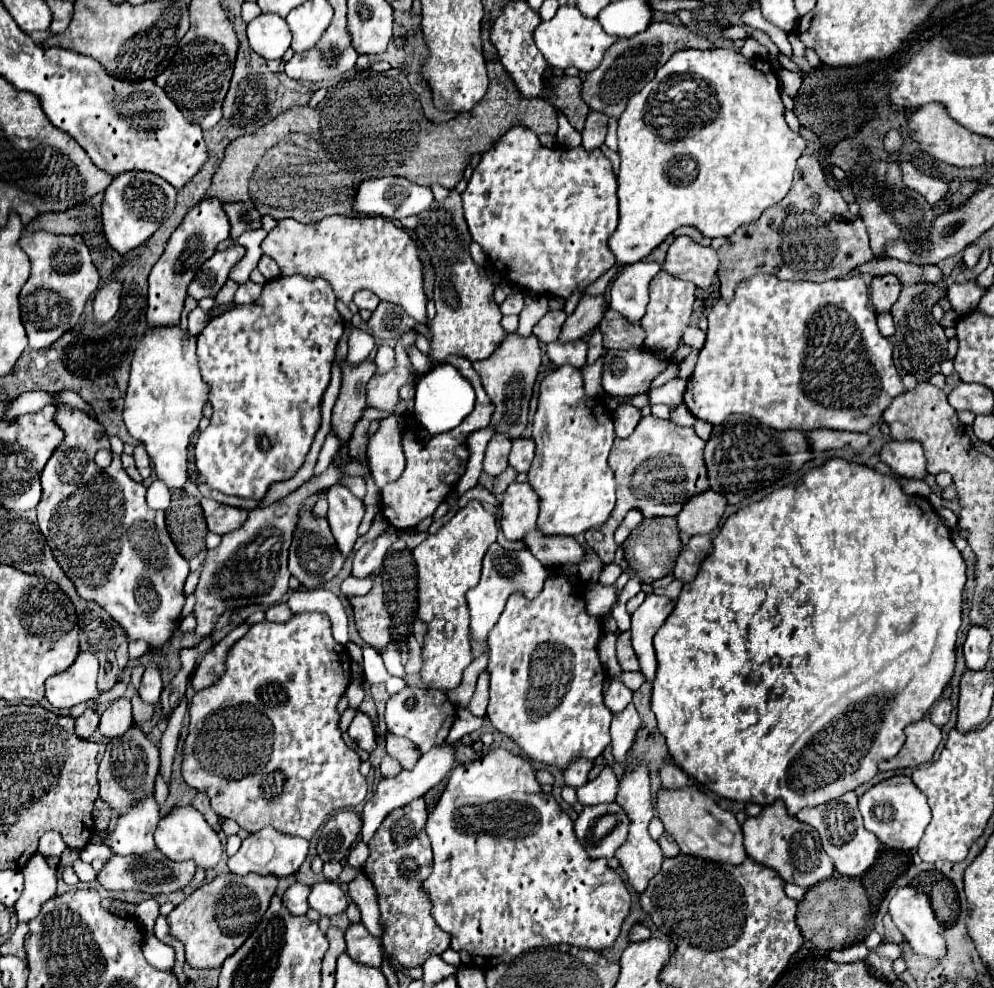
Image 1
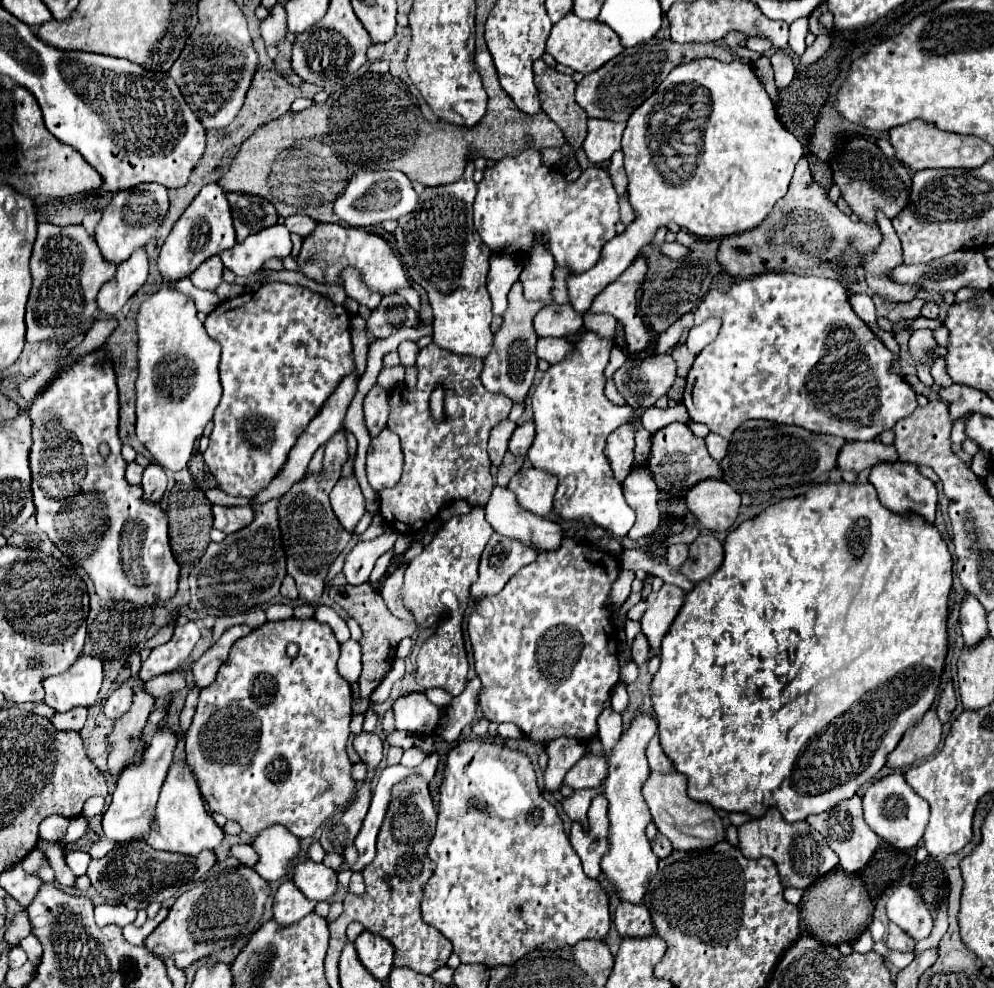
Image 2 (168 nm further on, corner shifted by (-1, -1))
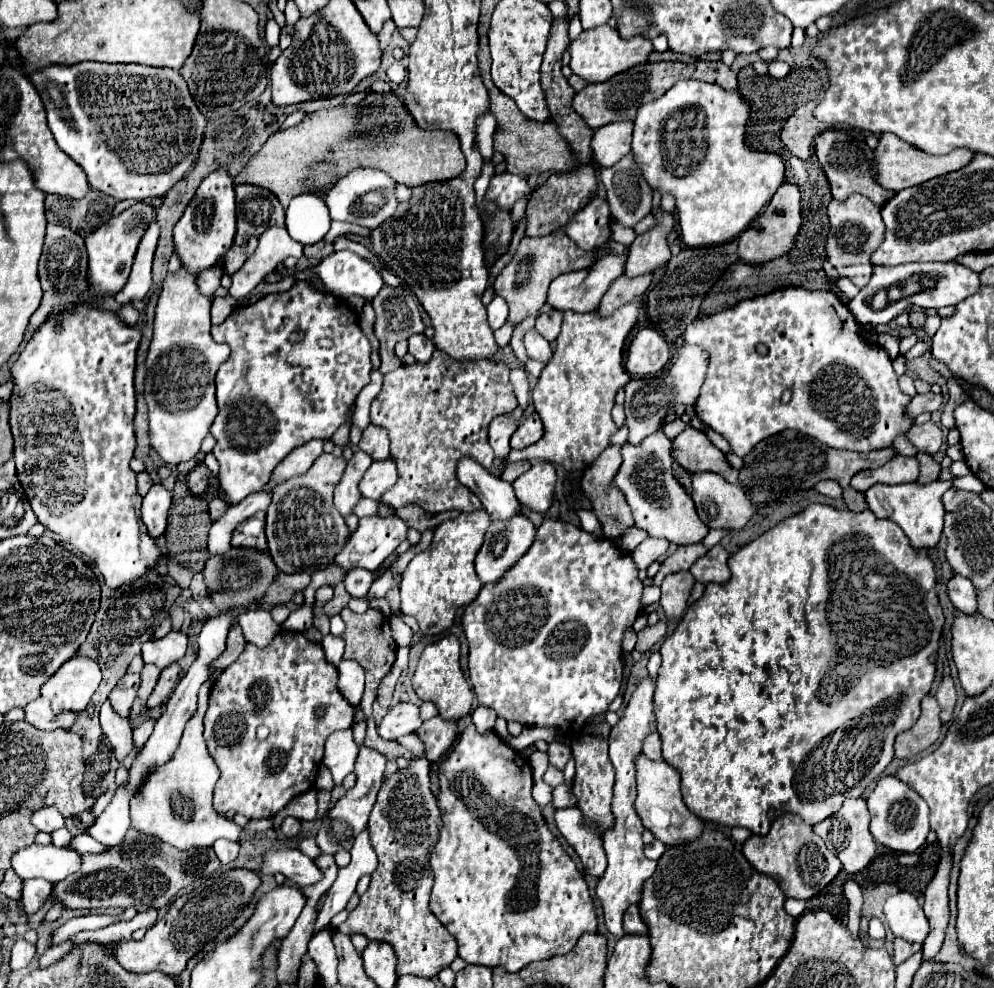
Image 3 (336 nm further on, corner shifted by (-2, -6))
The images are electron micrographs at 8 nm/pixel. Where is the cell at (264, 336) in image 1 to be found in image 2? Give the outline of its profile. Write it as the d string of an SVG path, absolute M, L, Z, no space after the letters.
M266 283L262 289L252 291L252 293L242 293L236 299L230 301L222 301L204 321L204 327L208 331L208 335L222 345L222 357L220 357L220 383L222 383L222 401L216 407L214 413L214 429L210 435L210 445L204 453L204 461L210 469L210 473L214 475L214 479L218 481L218 487L222 491L226 491L228 495L238 495L238 497L252 497L256 493L260 493L282 469L288 451L292 449L292 445L296 443L296 439L304 433L306 425L316 417L316 413L322 409L322 405L326 403L326 399L332 395L332 391L340 385L340 379L344 379L346 375L352 373L354 369L354 353L352 353L352 341L350 341L350 313L346 311L344 305L338 305L334 301L330 301L324 295L312 293L306 287L300 285L288 285L288 283Z

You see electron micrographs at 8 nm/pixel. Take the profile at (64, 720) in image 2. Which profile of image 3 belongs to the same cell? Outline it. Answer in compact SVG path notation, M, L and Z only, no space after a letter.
M37 698L37 700L33 700L33 704L27 704L25 714L27 714L25 720L41 730L57 730L57 728L69 730L77 720L75 712L53 714L51 708L45 706L45 698Z

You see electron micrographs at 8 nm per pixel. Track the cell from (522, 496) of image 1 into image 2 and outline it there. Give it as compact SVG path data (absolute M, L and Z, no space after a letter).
M536 467L520 469L508 483L514 491L522 509L546 517L552 509L556 493L556 477L550 471L540 471Z

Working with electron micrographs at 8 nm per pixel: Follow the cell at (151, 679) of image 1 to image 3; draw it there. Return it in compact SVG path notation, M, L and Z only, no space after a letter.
M169 632L161 640L149 640L143 644L143 662L155 664L159 670L181 660L187 650L187 636L183 632Z

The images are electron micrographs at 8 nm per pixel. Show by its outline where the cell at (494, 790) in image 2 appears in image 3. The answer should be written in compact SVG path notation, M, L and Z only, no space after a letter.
M471 724L465 728L465 732L459 736L455 746L451 748L449 756L439 766L439 784L441 784L441 792L437 796L437 802L439 802L439 810L443 816L443 830L441 830L439 842L435 844L433 852L431 852L431 858L429 858L429 864L431 864L433 874L435 874L435 884L431 890L429 906L431 906L431 912L437 916L437 920L457 940L459 956L467 964L479 964L479 966L487 966L487 968L501 966L507 972L517 972L531 962L547 960L547 958L553 958L557 954L571 952L583 934L597 932L597 914L595 914L595 904L589 896L587 882L585 882L583 874L577 870L571 856L561 848L559 840L551 834L551 830L549 830L549 826L541 814L541 806L531 796L533 776L531 776L531 766L527 760L523 760L511 746L507 746L503 740L499 740L499 736L495 732L477 734L475 726Z

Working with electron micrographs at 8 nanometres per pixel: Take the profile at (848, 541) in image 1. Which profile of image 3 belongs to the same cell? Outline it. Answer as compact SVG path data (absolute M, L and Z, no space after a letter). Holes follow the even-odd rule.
M809 504L799 514L793 514L777 526L763 532L753 542L739 548L729 558L731 578L723 586L707 584L703 596L687 608L683 620L671 636L661 644L663 664L655 686L655 716L657 732L663 734L663 758L681 774L681 794L685 806L705 822L723 826L745 826L753 834L767 834L771 822L789 812L813 826L835 814L847 798L859 798L865 788L893 760L893 742L899 732L909 730L919 718L919 704L931 692L939 638L945 624L943 608L937 600L937 572L925 548L913 548L909 538L897 524L887 518L873 516L871 510L851 512L837 510L827 504ZM867 656L899 656L893 660L873 660Z

